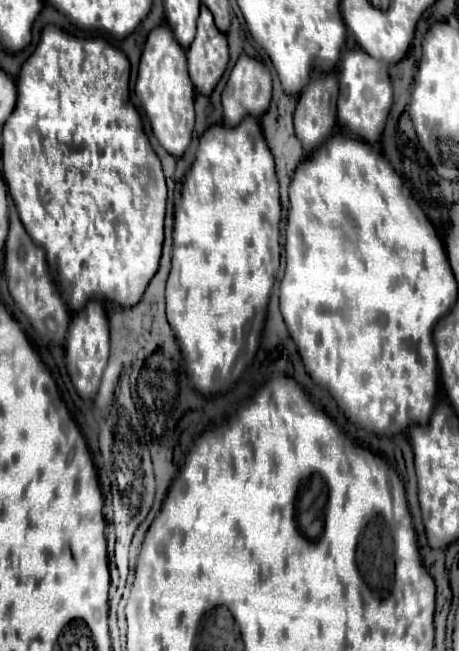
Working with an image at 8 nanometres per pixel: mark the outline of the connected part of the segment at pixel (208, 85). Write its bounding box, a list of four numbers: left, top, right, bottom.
[188,5,228,95]

